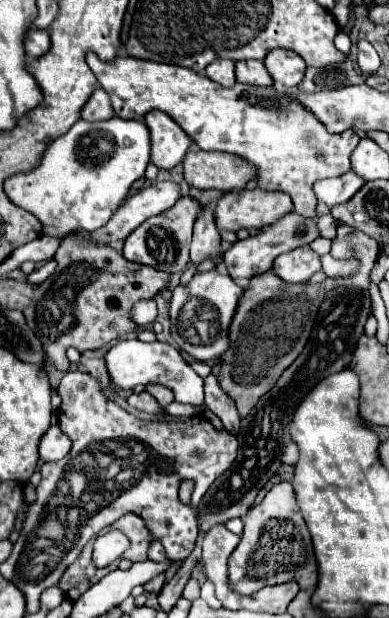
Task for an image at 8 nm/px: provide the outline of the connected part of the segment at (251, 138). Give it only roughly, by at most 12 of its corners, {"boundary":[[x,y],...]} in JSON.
{"boundary":[[132,56],[86,62],[116,116],[168,112],[304,218],[360,140],[274,84],[222,88]]}

